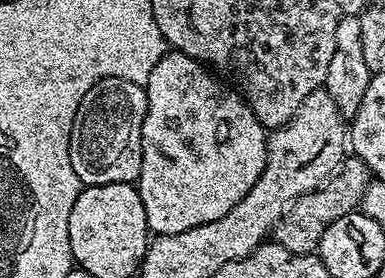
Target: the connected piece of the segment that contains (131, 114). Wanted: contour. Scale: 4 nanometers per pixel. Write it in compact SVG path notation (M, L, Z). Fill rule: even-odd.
M117 77L113 79L101 79L99 83L92 85L92 89L88 89L88 93L84 93L84 97L80 101L80 109L76 109L76 121L72 121L72 137L70 138L72 169L76 169L76 177L80 177L80 181L83 185L87 187L95 187L96 185L116 185L117 183L137 184L140 165L142 164L142 126L144 125L145 116L146 88L143 84L133 83L127 79L120 79Z

